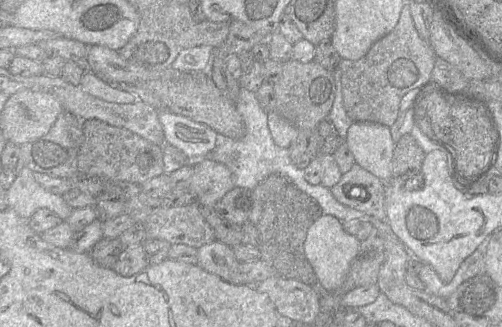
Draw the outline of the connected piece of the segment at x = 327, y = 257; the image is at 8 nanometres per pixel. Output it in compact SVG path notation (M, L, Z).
M323 215L308 229L304 242L304 253L320 285L328 292L336 292L343 285L359 247L360 241L345 231L340 220L332 215Z

